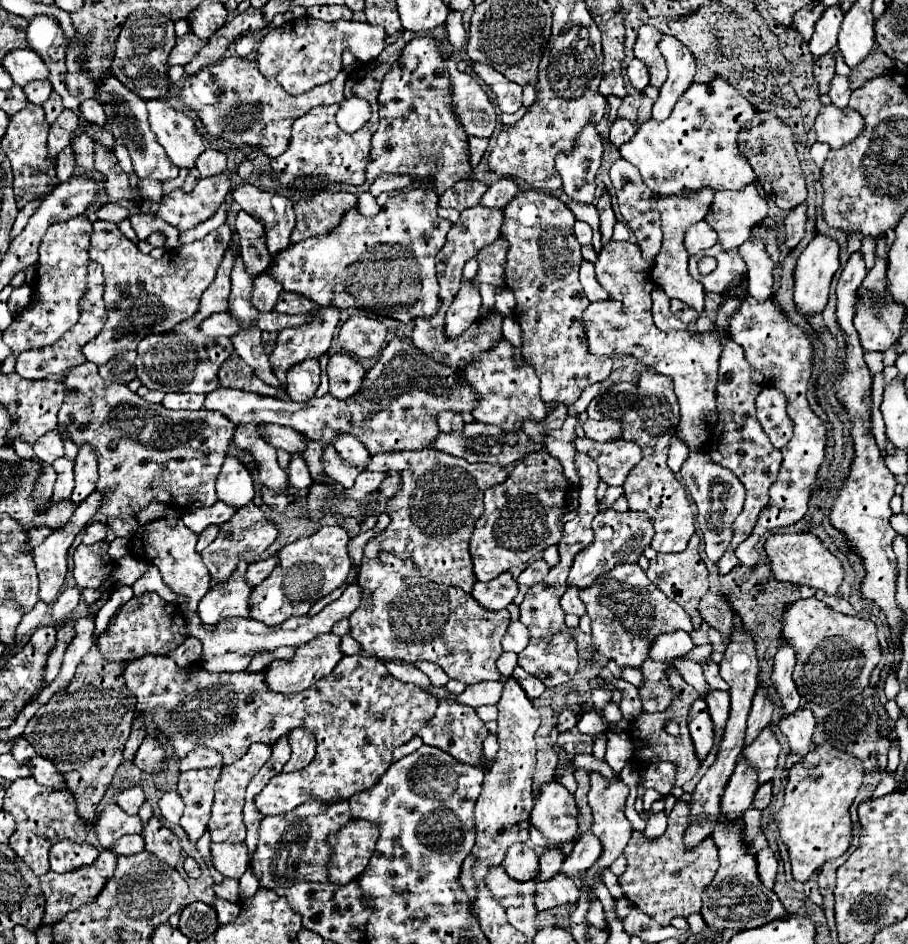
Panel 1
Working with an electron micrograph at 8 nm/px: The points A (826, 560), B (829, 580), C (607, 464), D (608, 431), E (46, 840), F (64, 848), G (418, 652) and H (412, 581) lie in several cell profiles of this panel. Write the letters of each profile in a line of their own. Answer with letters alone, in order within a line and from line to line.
A B
C
D
E
F
G H

